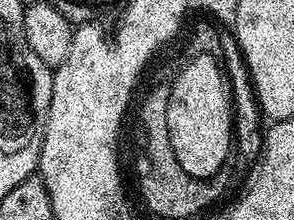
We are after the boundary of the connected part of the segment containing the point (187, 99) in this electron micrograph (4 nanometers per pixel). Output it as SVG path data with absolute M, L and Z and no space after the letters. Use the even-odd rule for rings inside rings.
M214 55L187 59L173 76L168 97L168 137L180 169L197 179L212 178L231 158L232 95L223 68Z

